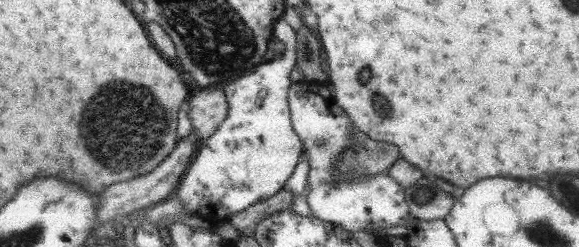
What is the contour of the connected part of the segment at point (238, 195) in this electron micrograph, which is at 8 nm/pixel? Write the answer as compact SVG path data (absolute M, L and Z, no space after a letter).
M280 17L274 21L273 33L273 36L286 44L286 48L277 59L263 61L253 71L220 88L228 101L227 117L211 137L200 141L195 156L171 196L173 199L180 199L185 208L193 213L192 215L207 220L213 215L218 215L219 219L231 217L251 204L267 199L283 189L299 163L302 143L293 131L288 102L288 92L292 84L291 71L297 65L296 31L285 22L283 17Z

